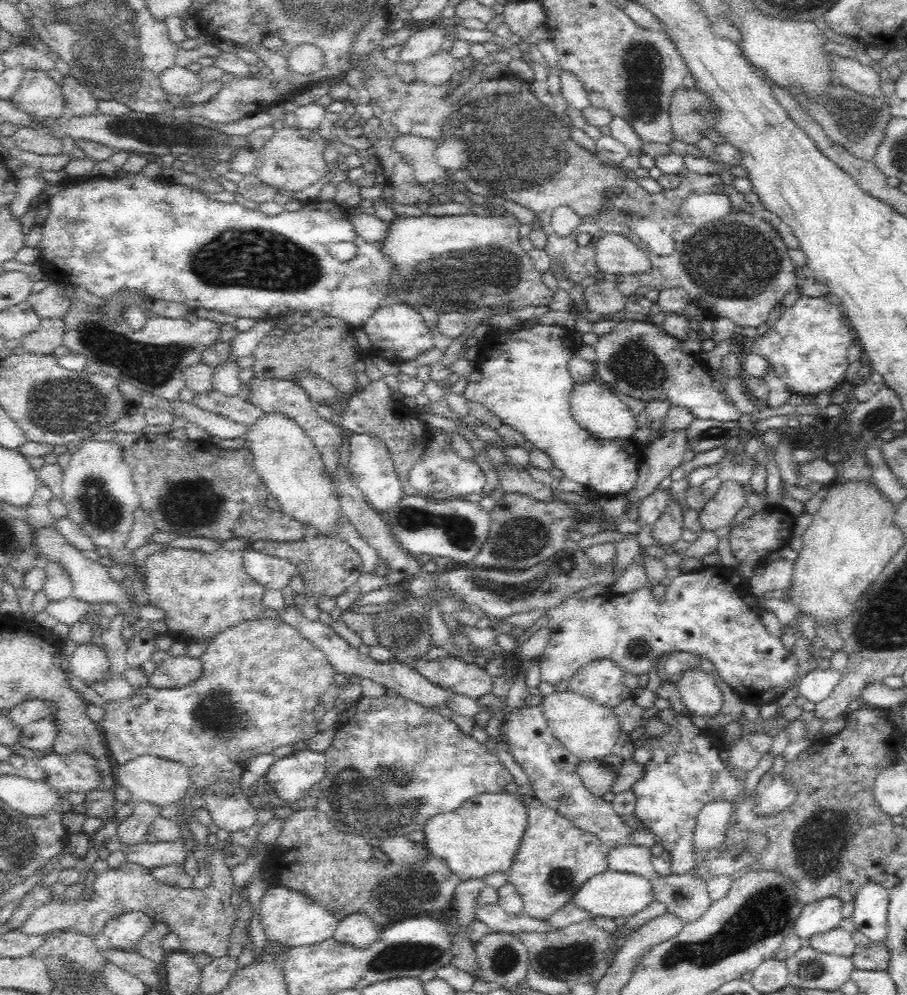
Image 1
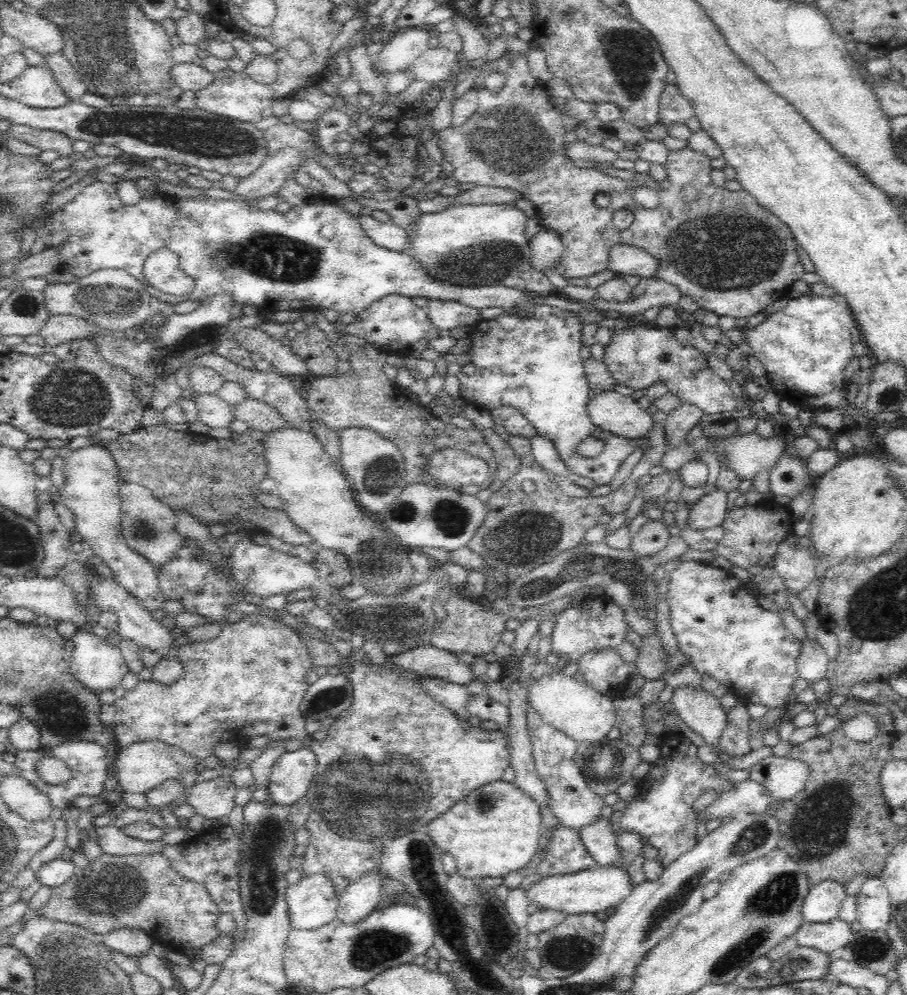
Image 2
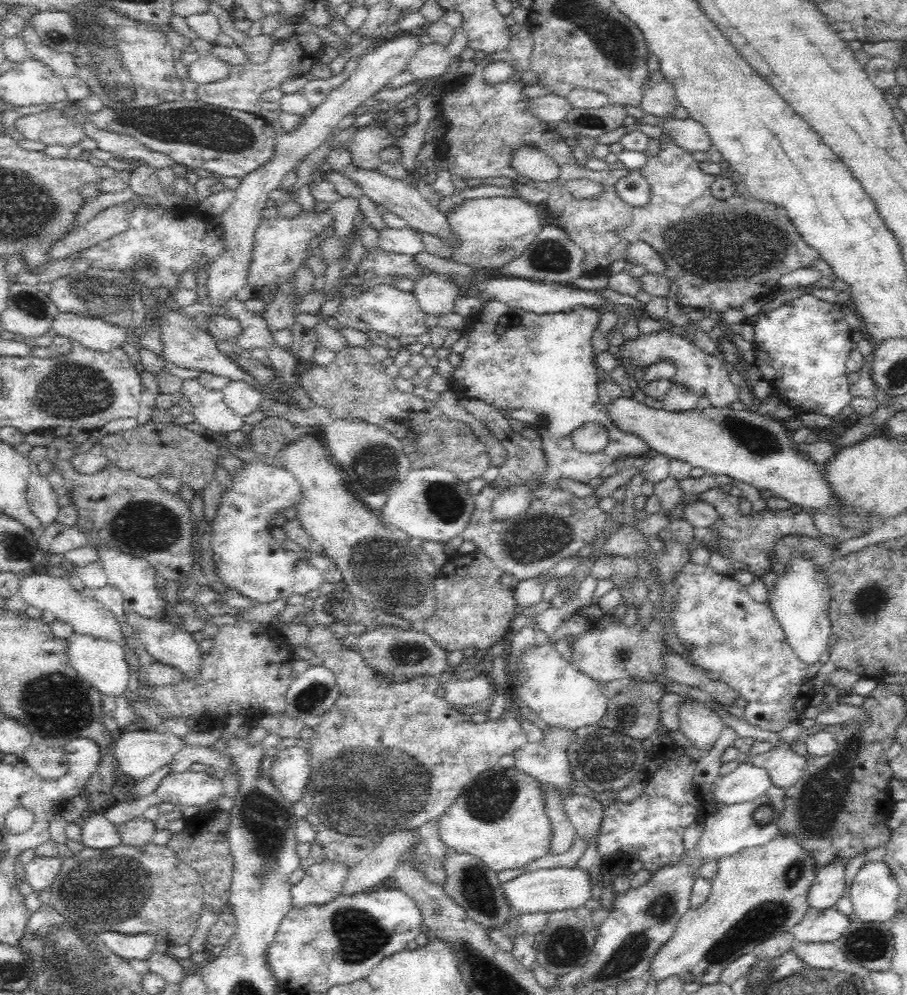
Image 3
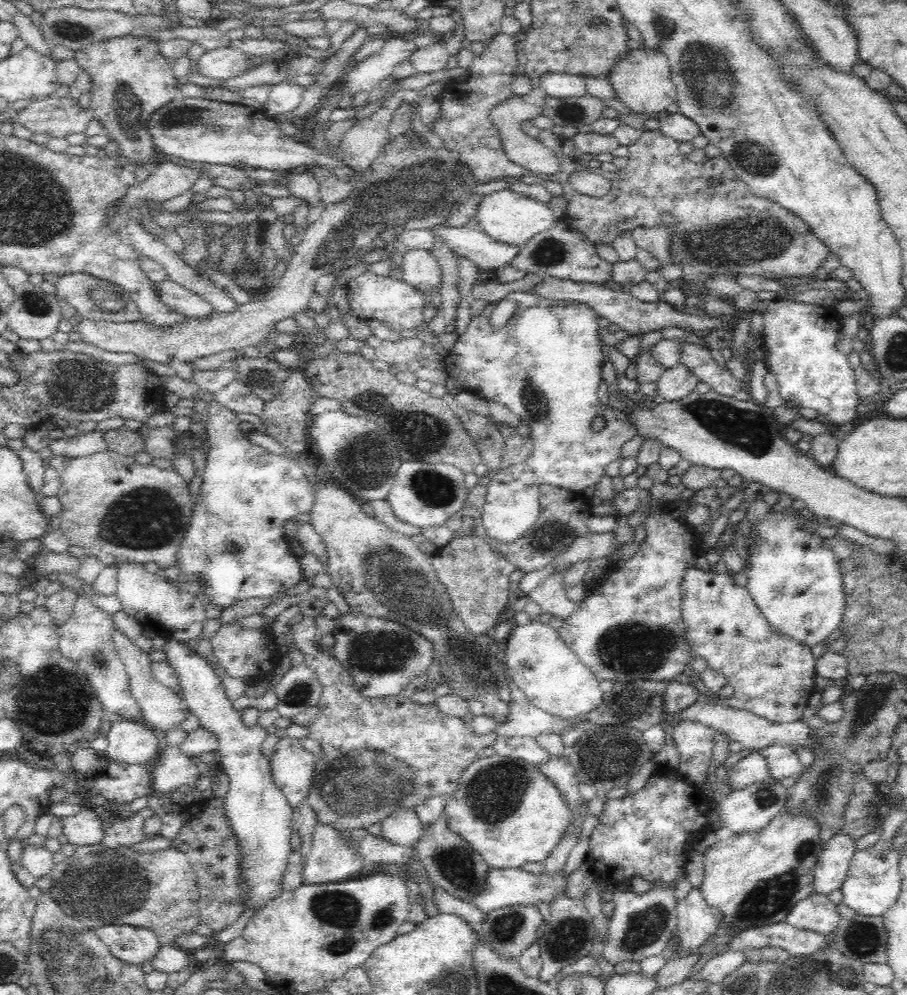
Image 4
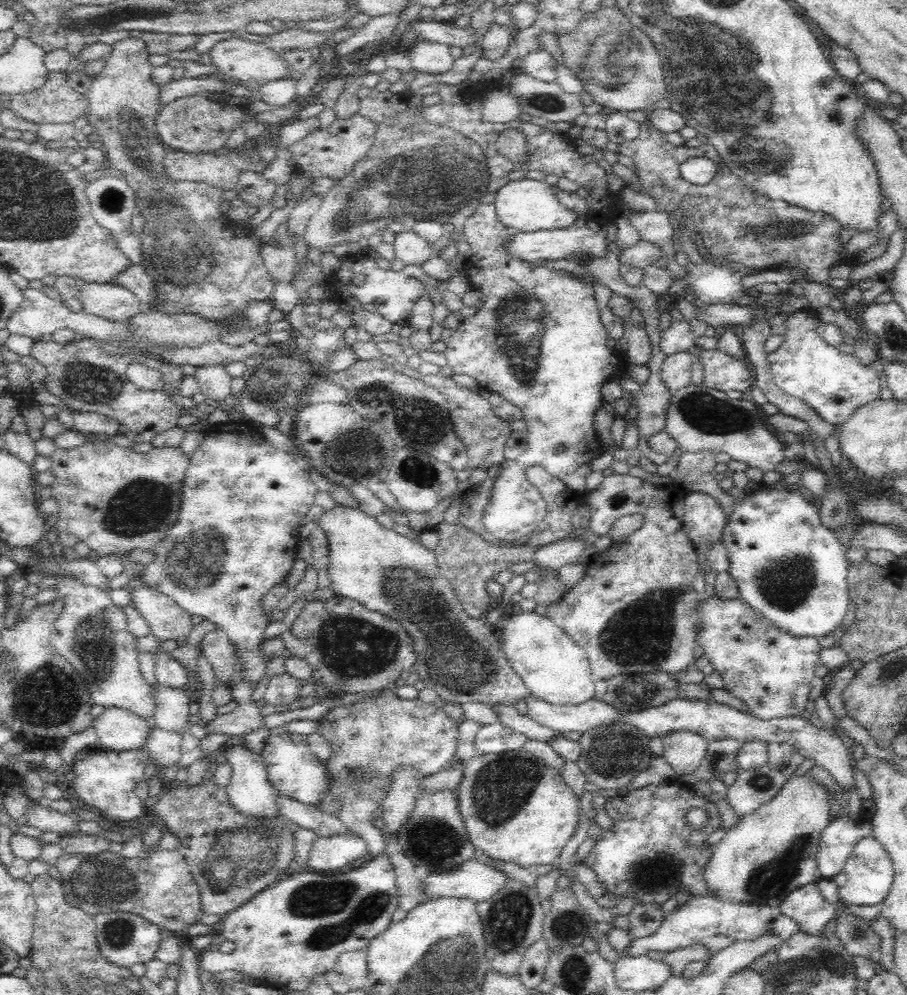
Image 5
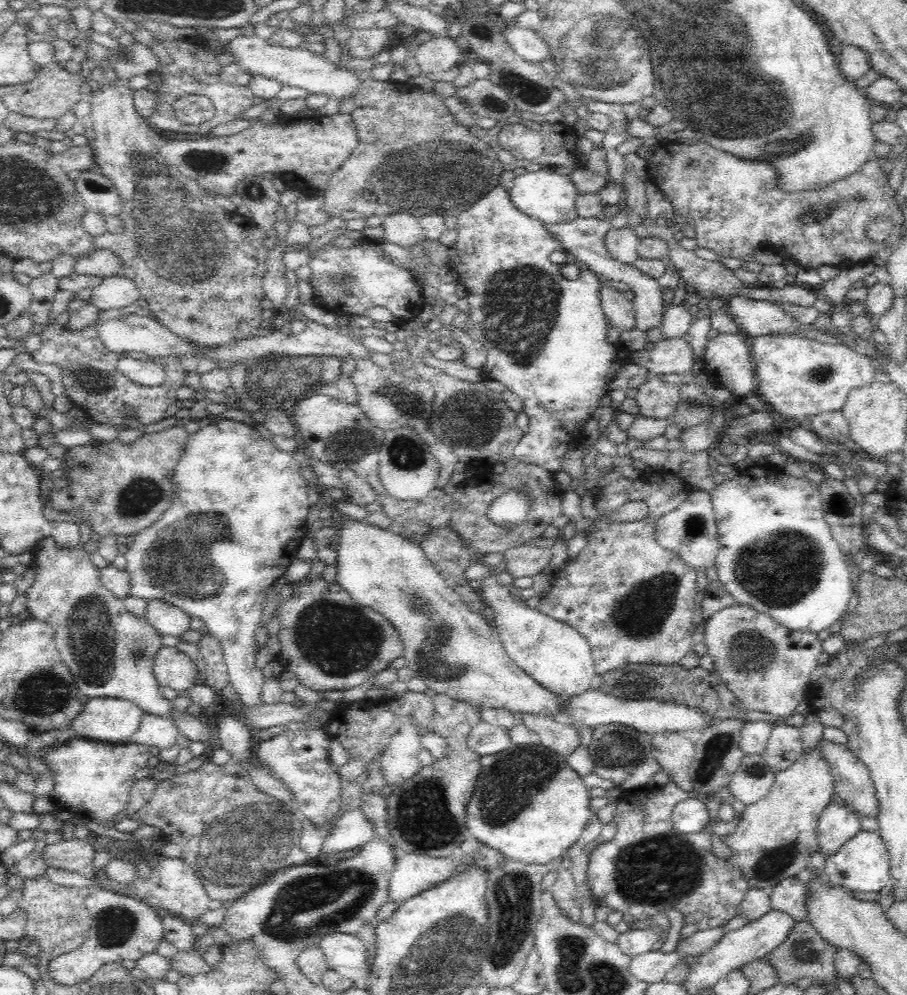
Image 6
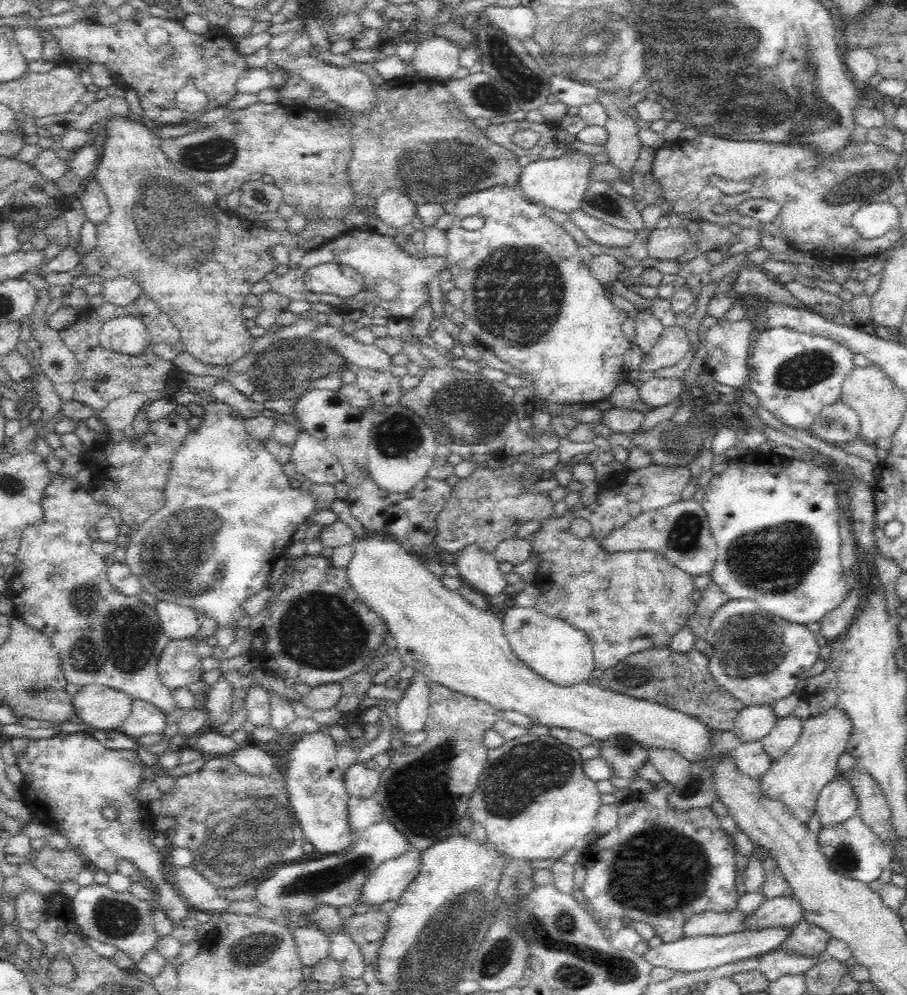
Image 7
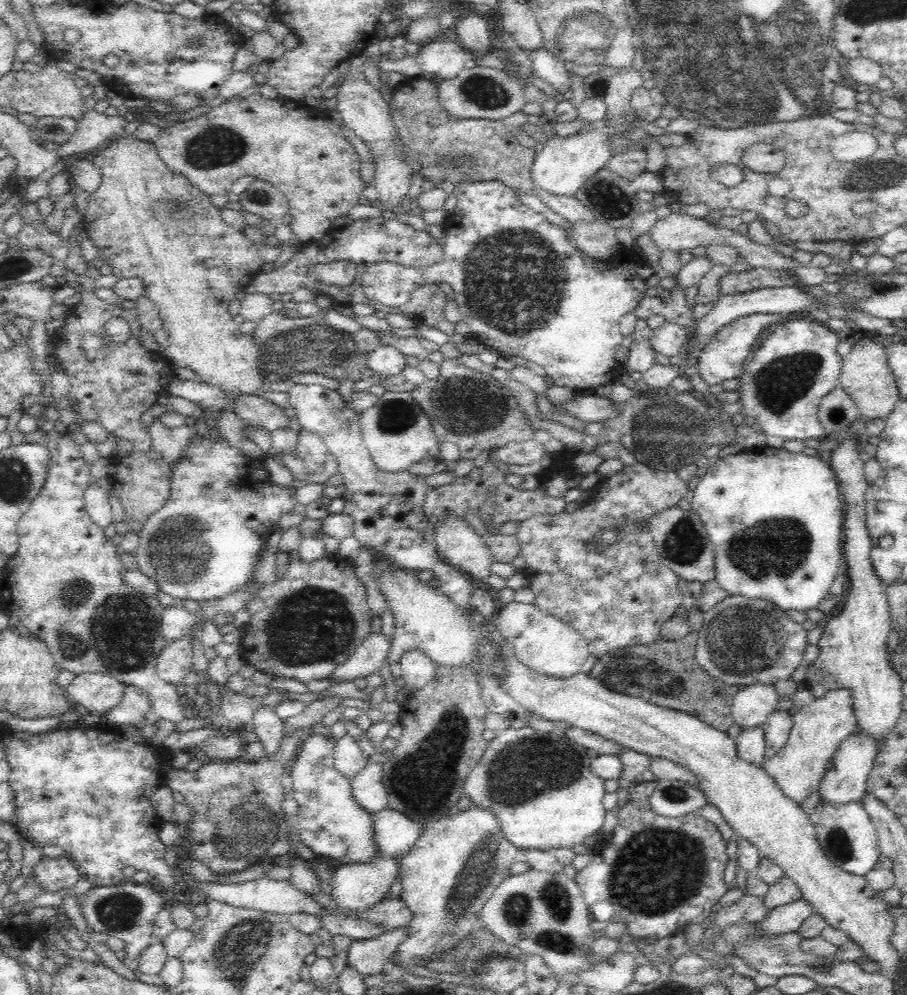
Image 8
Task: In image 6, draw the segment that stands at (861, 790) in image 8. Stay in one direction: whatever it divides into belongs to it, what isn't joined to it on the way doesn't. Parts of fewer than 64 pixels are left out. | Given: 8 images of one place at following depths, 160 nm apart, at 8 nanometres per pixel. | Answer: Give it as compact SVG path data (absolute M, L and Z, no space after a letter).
M836 802L824 808L817 826L819 852L825 860L837 853L862 828L859 815Z

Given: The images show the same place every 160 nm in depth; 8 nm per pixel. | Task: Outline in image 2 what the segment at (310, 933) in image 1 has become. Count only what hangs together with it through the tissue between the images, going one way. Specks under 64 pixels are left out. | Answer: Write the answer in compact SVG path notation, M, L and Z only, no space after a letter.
M312 875L288 884L286 899L292 929L314 930L336 919L339 898L326 875Z

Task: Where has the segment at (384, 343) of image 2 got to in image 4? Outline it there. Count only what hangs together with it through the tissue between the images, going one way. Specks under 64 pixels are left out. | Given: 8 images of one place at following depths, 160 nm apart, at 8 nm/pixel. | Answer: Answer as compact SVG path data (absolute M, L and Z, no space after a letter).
M366 271L359 278L350 280L345 288L349 314L356 318L376 319L398 334L402 330L414 330L422 323L422 310L427 303L427 298L405 281L375 276Z

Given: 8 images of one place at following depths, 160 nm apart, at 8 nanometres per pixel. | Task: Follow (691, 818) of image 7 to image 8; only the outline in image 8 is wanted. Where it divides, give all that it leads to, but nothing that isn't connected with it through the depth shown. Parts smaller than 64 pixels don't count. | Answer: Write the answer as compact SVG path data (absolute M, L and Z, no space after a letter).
M641 780L636 784L636 782L630 783L628 790L630 792L630 801L622 805L619 809L617 825L612 831L612 836L598 854L592 855L591 862L584 869L577 871L575 880L583 889L583 898L590 908L596 902L608 901L614 905L614 912L608 921L597 921L595 918L591 919L591 930L594 932L601 931L609 922L621 922L625 928L628 935L634 936L637 939L650 938L658 940L664 937L669 937L670 935L676 934L676 932L682 932L686 925L689 923L702 923L706 920L706 917L712 912L712 908L716 905L719 899L726 894L728 887L724 882L724 870L728 865L727 861L729 859L726 852L726 842L722 840L719 830L712 824L704 819L703 816L697 813L690 813L686 816L679 816L676 818L668 818L665 816L660 816L656 814L650 806L648 806L648 796L644 796L644 780Z

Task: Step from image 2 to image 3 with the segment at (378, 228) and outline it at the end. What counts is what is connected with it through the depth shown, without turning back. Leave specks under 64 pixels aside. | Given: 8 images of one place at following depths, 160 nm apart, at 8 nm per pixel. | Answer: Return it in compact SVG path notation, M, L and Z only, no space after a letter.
M409 227L400 228L400 230L384 228L384 230L378 231L377 242L381 249L392 253L415 256L425 251L420 235Z

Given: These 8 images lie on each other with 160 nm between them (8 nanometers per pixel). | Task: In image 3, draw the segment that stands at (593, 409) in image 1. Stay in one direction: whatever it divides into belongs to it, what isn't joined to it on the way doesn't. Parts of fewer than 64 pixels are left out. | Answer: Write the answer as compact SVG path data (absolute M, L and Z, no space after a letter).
M626 396L608 402L606 411L608 411L609 419L619 430L639 436L656 452L671 459L687 462L693 468L706 468L708 474L729 476L732 480L755 486L760 491L771 490L775 496L780 496L791 504L798 504L807 509L822 511L830 508L833 510L835 506L836 499L824 479L822 466L800 457L800 453L794 447L790 431L772 417L762 417L754 411L745 409L734 410L730 407L716 409L712 406L703 410L668 412L664 408L650 408L644 402L640 402L637 397Z

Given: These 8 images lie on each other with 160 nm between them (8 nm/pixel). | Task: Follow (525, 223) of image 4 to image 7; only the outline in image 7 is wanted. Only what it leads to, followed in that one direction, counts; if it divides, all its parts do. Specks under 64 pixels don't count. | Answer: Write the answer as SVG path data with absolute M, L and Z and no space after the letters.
M582 152L574 156L562 155L562 158L556 158L556 160L538 160L538 162L527 160L519 177L519 190L529 204L541 206L544 210L554 210L570 215L574 210L581 209L589 186L589 169L592 164L594 164L592 156L582 154Z

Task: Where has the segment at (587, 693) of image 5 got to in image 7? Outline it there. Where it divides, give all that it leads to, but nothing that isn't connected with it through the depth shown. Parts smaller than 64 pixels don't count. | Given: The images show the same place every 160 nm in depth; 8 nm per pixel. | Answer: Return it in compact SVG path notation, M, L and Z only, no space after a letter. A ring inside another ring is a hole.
M470 545L458 551L457 566L465 585L482 593L488 599L503 595L506 587L505 574L499 569L494 554ZM511 599L498 614L512 653L538 677L556 685L576 685L587 680L595 670L588 636L564 620L538 613L535 607L522 608Z

